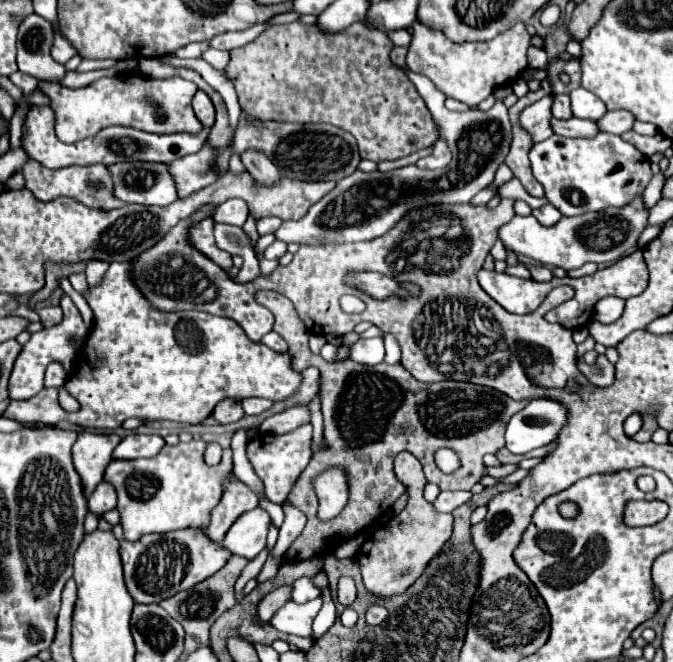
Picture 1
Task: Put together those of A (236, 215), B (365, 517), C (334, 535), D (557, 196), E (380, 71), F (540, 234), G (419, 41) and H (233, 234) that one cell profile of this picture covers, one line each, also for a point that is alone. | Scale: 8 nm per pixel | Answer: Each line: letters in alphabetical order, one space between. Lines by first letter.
A
B C
D
E
F
G
H

